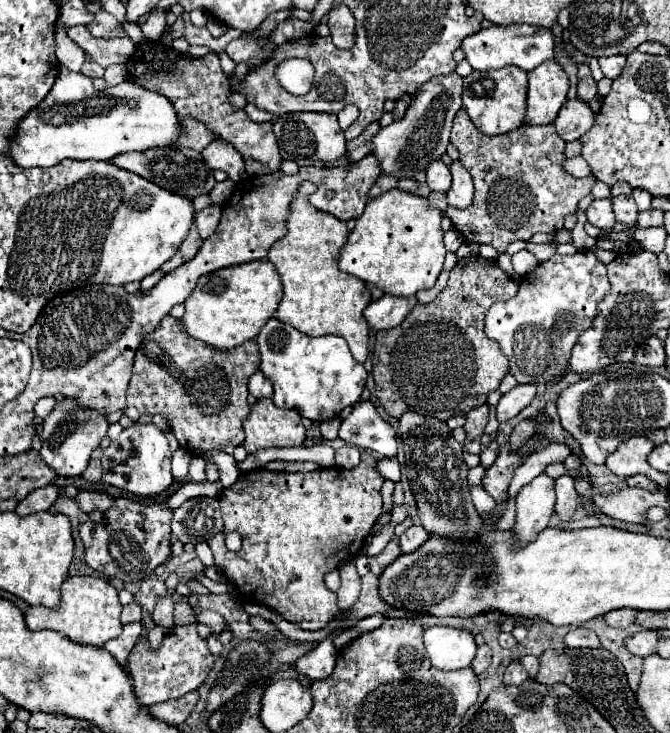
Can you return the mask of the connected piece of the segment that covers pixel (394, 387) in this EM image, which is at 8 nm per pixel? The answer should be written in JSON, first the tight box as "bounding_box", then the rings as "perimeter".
{"bounding_box":[372,256,516,420],"perimeter":[[[468,256],[458,260],[450,272],[448,286],[438,294],[434,302],[426,306],[416,304],[400,326],[376,332],[372,376],[376,382],[376,398],[388,416],[400,418],[404,412],[412,410],[424,416],[448,420],[452,416],[466,416],[472,408],[486,404],[488,394],[492,390],[498,390],[502,378],[508,374],[508,358],[502,354],[500,346],[494,340],[484,336],[484,316],[494,302],[510,300],[516,292],[516,282],[500,266],[496,266],[496,260]]]}

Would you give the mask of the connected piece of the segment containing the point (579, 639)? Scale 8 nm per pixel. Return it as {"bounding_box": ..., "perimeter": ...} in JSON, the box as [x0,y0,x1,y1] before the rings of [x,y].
{"bounding_box":[564,628,602,648],"perimeter":[[[588,628],[570,630],[564,638],[564,644],[566,644],[566,648],[600,648],[602,646],[596,632],[588,630]]]}

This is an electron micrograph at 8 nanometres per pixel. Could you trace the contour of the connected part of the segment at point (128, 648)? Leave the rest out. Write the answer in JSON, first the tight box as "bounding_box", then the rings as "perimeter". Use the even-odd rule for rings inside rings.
{"bounding_box":[104,622,142,664],"perimeter":[[[134,622],[134,624],[126,624],[122,634],[118,638],[112,638],[104,644],[104,648],[118,660],[118,664],[124,664],[128,660],[128,654],[132,652],[132,648],[136,646],[138,642],[138,636],[140,636],[140,630],[142,630],[142,624],[140,622]]]}

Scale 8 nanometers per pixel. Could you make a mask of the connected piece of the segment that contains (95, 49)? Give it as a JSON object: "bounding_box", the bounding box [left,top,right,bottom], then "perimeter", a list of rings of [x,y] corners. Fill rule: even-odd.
{"bounding_box":[68,26,136,68],"perimeter":[[[72,26],[68,28],[68,36],[84,48],[94,62],[98,62],[102,68],[108,68],[116,62],[126,64],[130,56],[134,54],[136,44],[126,36],[126,38],[94,38],[86,26]]]}

